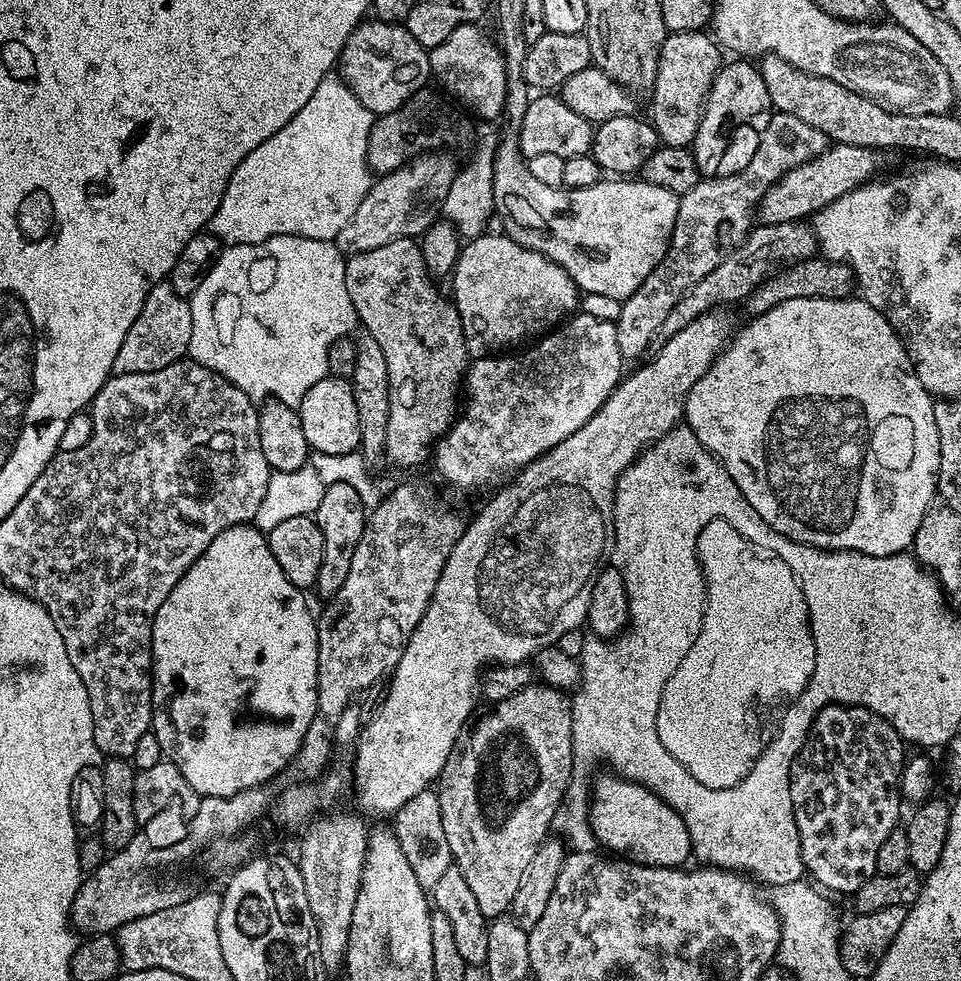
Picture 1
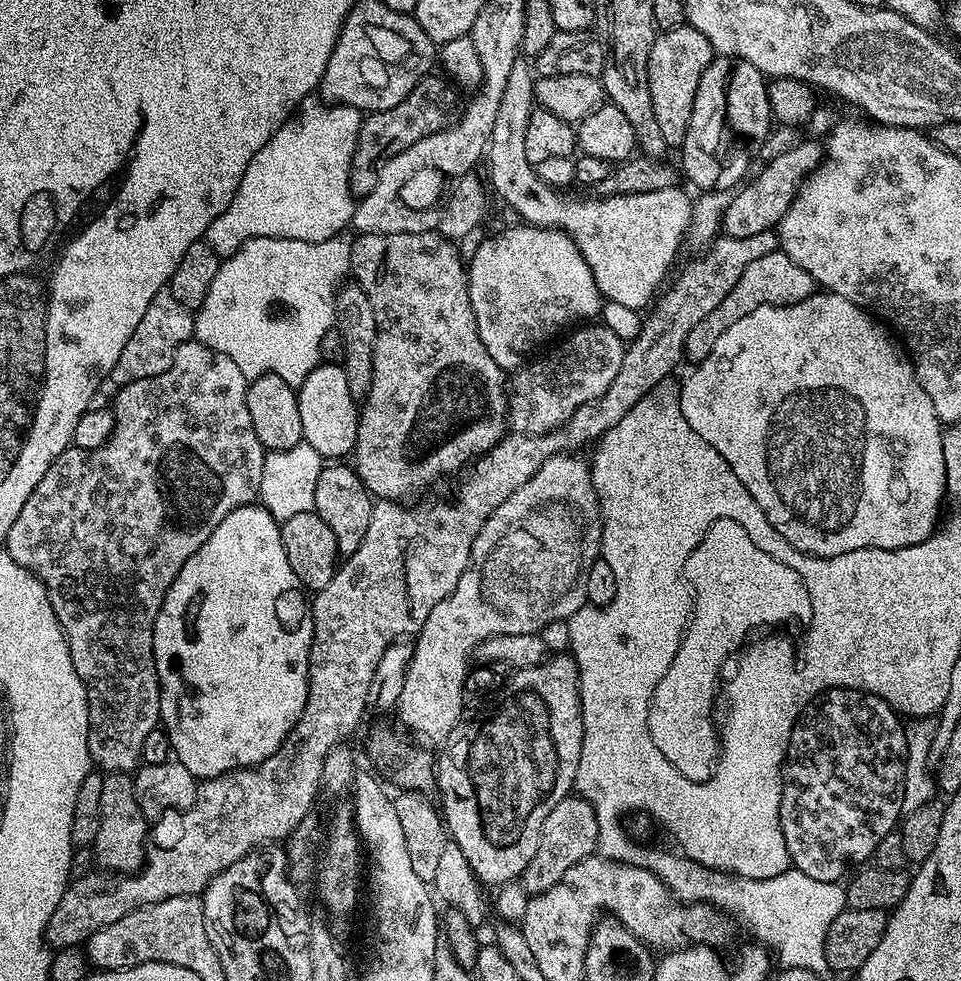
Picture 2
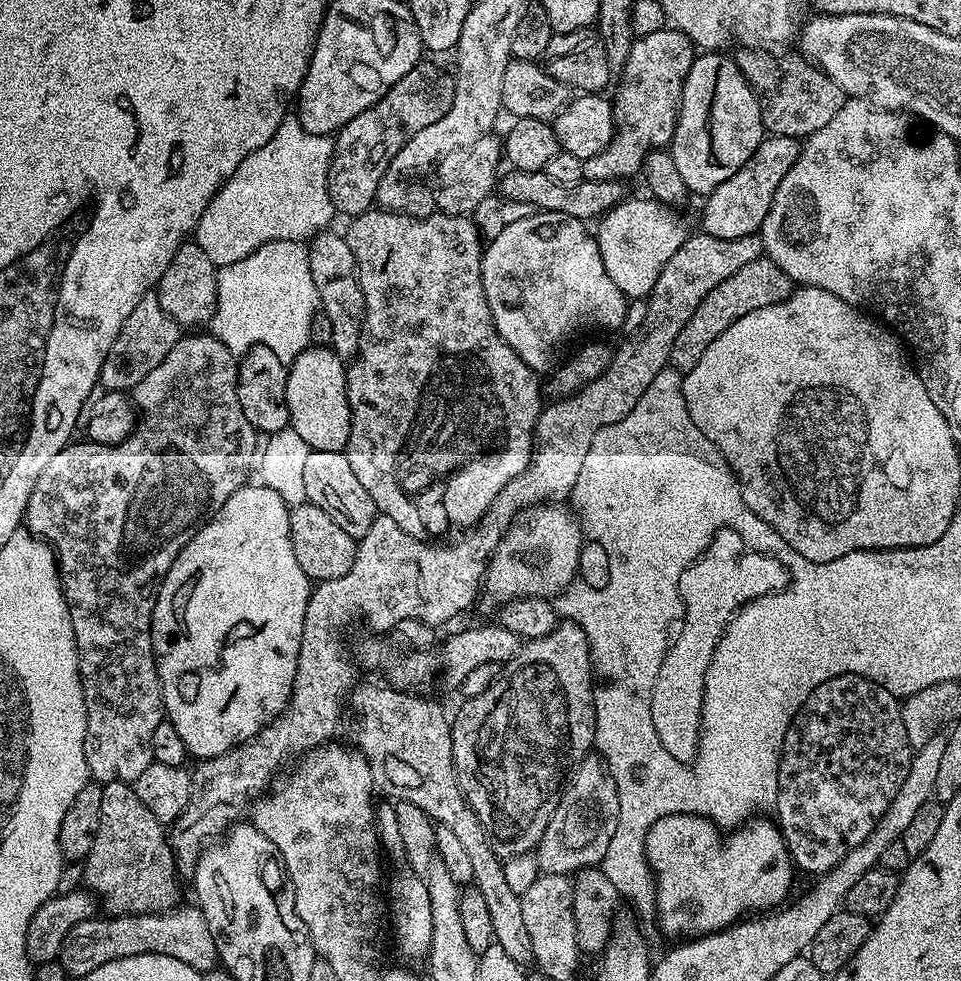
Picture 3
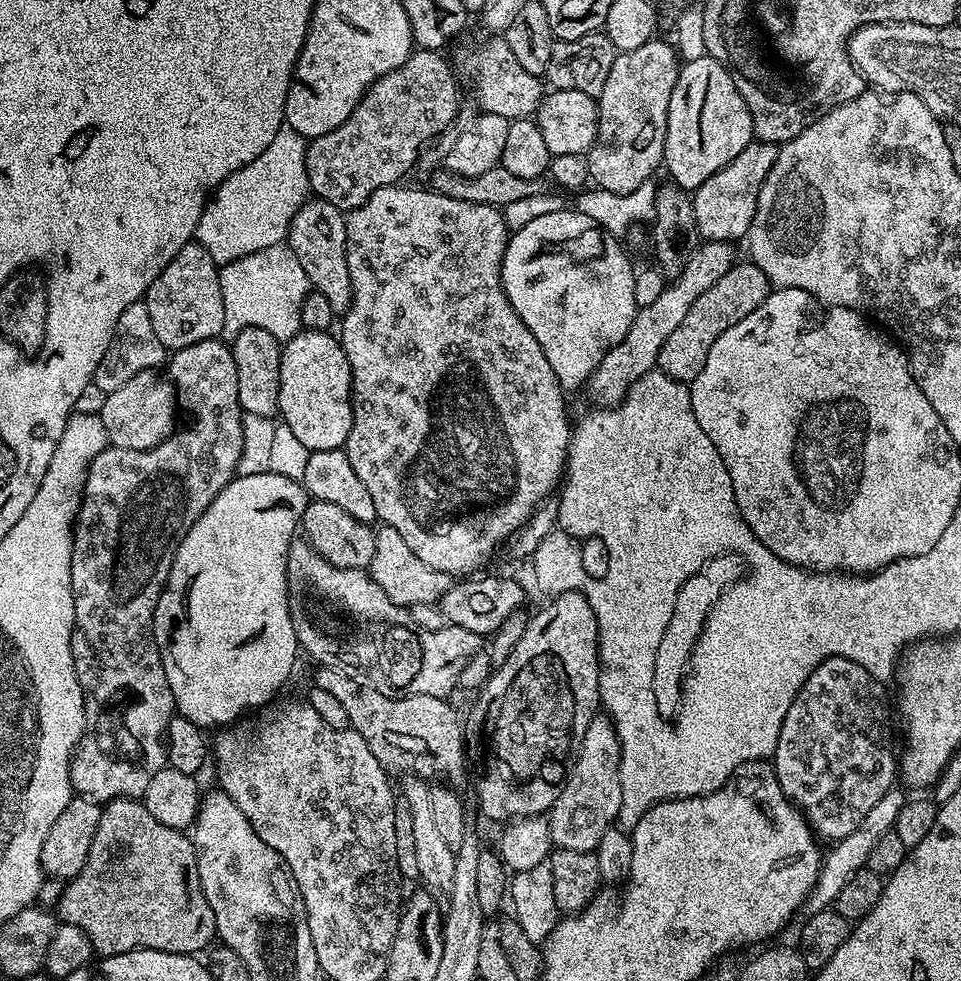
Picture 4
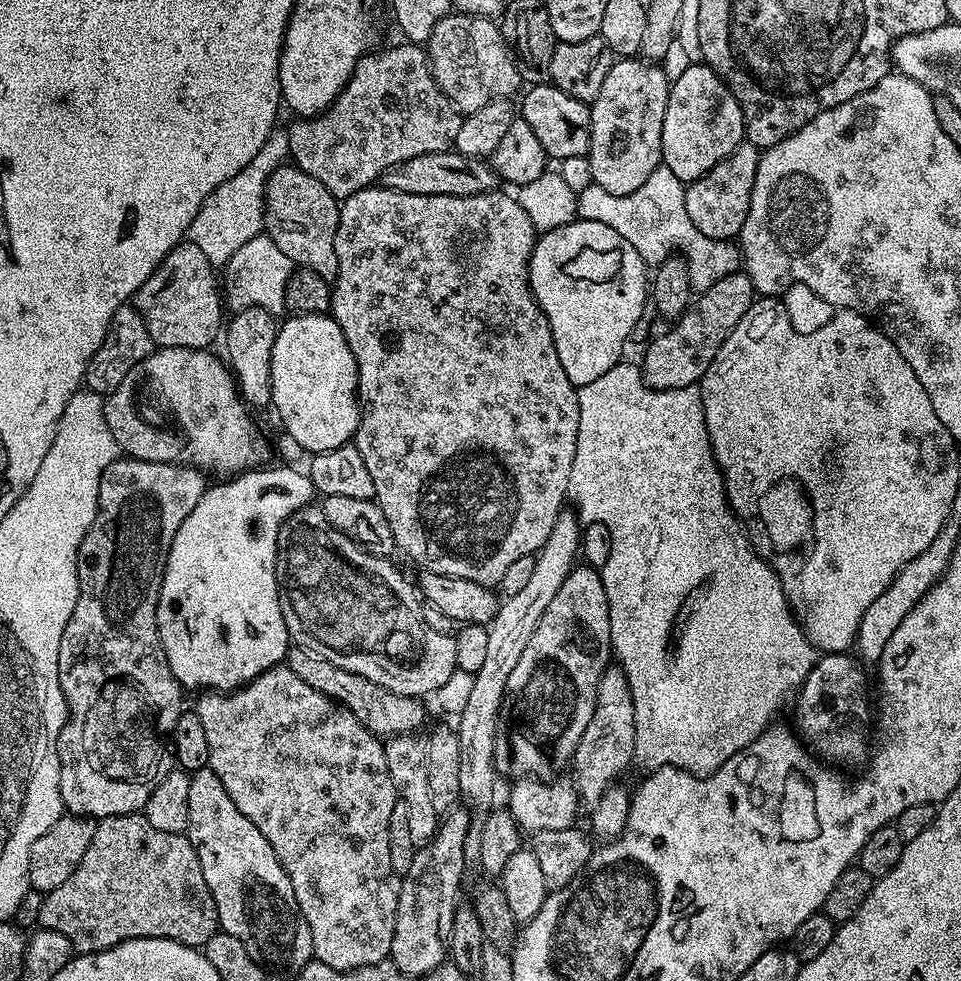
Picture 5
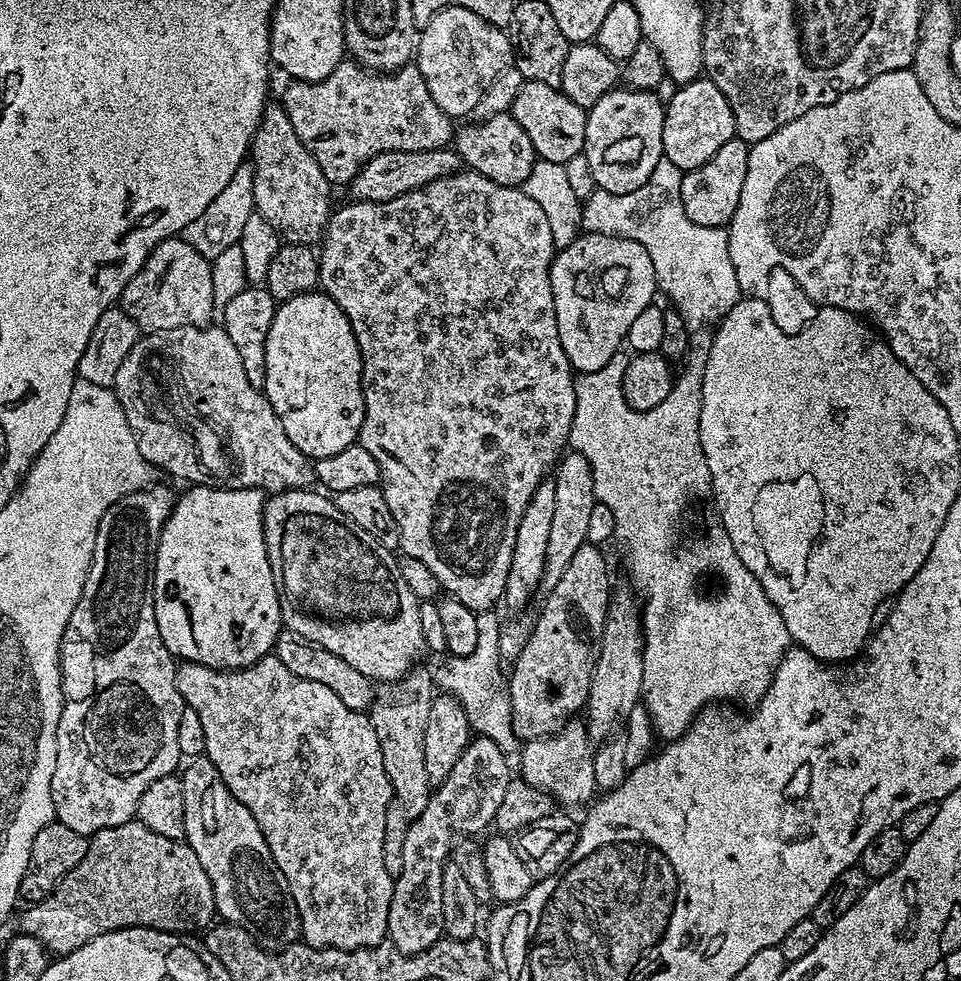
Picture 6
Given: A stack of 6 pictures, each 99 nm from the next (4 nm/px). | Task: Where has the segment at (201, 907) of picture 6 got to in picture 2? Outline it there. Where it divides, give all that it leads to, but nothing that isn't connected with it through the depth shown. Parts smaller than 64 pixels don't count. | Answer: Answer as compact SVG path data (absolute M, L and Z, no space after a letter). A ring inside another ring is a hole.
M127 772L107 773L102 782L100 825L94 845L95 863L109 872L139 872L146 863L146 849L150 844L148 828L150 822L142 814L142 806L138 806L132 776Z

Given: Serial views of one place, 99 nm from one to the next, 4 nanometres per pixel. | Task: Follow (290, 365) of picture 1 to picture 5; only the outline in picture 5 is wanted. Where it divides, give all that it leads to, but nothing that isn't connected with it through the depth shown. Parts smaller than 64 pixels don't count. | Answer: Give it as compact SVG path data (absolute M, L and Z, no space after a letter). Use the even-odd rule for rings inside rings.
M266 234L250 238L241 248L234 250L222 272L222 296L232 310L261 308L264 312L280 314L285 311L284 299L288 293L288 280L294 266Z

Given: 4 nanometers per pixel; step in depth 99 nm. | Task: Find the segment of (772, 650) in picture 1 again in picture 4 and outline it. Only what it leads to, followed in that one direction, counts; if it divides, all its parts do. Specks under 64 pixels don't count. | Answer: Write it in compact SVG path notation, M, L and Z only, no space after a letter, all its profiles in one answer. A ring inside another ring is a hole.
M734 553L716 556L698 574L694 574L678 590L674 602L674 614L670 614L670 626L658 642L658 654L654 654L654 702L661 716L672 718L677 715L681 696L684 693L684 679L692 663L692 652L704 630L713 606L728 587L734 585L746 572L746 564Z

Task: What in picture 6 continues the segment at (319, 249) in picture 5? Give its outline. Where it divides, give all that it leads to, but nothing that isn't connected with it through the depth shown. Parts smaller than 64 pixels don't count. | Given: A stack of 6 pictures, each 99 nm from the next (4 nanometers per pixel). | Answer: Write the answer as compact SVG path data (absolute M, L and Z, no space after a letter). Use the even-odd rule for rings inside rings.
M269 102L264 106L258 130L252 139L250 149L252 166L252 203L255 211L270 226L274 226L281 239L289 245L307 244L316 246L321 243L328 218L334 211L332 204L333 185L329 184L322 166L302 146L283 103Z

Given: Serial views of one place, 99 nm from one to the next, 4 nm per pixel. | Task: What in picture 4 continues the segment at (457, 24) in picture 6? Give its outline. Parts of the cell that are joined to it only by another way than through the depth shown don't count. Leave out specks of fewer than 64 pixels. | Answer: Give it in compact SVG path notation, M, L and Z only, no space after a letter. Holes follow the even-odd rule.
M488 39L492 40L486 41L485 44L476 44L473 48L457 43L451 49L453 52L450 60L457 77L462 78L463 83L465 80L476 91L476 100L485 113L501 115L508 121L531 117L546 95L545 81L539 76L529 74L518 63L518 58L514 58L514 53L504 39Z

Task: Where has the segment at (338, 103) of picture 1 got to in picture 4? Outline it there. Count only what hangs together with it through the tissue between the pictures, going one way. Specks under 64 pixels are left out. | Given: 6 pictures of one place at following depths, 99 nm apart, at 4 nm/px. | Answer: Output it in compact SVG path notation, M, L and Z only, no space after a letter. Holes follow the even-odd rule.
M287 126L274 134L270 146L242 170L234 170L209 195L196 227L195 243L201 244L223 266L275 244L284 244L288 227L298 210L309 199L308 175L304 165L305 137Z

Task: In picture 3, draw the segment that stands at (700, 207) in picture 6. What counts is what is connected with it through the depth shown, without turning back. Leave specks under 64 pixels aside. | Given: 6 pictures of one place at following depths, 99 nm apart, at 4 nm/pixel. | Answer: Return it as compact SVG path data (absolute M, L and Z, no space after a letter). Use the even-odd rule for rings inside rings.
M765 135L764 140L754 150L754 154L731 178L726 178L722 186L718 186L703 197L704 213L700 216L699 227L714 238L746 238L755 236L760 231L766 214L770 214L770 202L774 202L774 190L786 178L786 170L794 166L798 158L801 141L795 136Z

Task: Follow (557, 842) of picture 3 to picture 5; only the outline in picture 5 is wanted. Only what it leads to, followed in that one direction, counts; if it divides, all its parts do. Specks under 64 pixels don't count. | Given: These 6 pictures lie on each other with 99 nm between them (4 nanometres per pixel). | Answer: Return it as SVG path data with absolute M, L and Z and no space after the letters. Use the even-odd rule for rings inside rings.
M609 666L602 674L596 691L594 714L582 730L582 738L570 761L571 771L576 771L574 791L581 801L593 806L602 798L607 788L613 787L624 772L624 767L633 763L635 754L634 702L630 698L628 683L619 667Z

